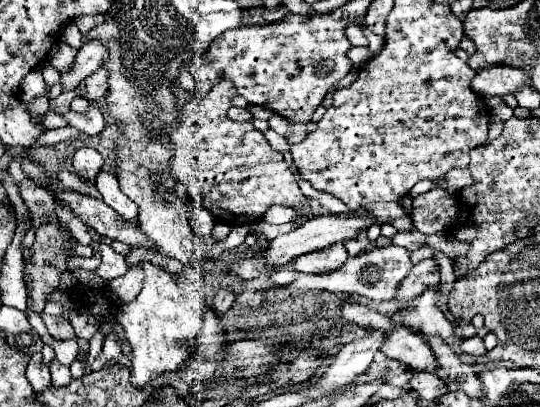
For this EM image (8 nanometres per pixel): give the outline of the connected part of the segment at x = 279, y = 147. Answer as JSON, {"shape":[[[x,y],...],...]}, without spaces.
{"shape":[[[272,130],[265,133],[265,137],[270,143],[270,146],[279,153],[283,154],[286,151],[290,151],[291,145],[288,143],[285,137],[278,135]]]}

